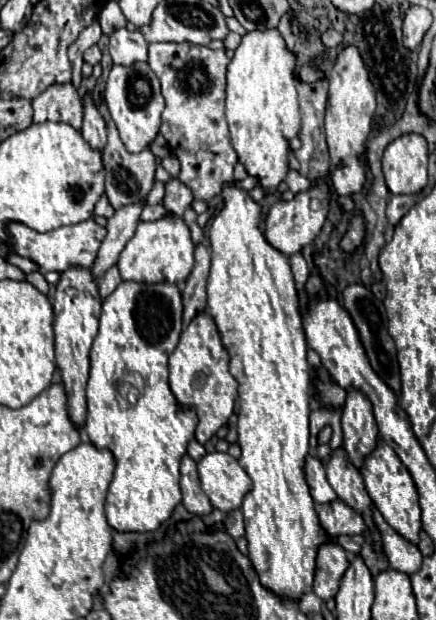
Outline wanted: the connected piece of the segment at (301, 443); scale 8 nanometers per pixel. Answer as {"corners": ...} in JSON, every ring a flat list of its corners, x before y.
{"corners":[[229,182,223,186,221,198,223,208,215,214,209,226,211,274,207,282,207,312,213,316,223,336,223,344,231,354,231,374,239,382,239,464,253,482,241,504,249,540,249,558,265,588,279,596,299,600,301,594,311,590,317,548,327,540,327,534,319,524,313,498,303,476,303,460,309,452,311,378,297,288,289,258,265,240,261,230,261,206,251,198,251,194,239,188,237,182]]}

